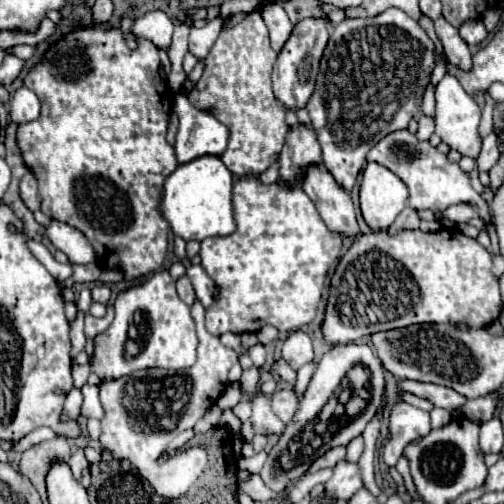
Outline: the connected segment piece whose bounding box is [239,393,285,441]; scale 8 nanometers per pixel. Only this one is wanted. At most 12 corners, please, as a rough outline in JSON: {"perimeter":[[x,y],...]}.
{"perimeter":[[255,393],[253,415],[239,431],[241,441],[259,433],[281,435],[285,423],[267,395]]}

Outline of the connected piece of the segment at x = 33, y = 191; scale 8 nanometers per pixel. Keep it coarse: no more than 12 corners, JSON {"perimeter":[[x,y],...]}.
{"perimeter":[[25,173],[19,195],[31,211],[39,211],[37,179]]}

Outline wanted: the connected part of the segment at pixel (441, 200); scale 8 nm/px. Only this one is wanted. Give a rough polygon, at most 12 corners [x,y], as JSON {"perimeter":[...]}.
{"perimeter":[[407,129],[389,133],[367,161],[409,187],[413,209],[489,205],[469,175]]}

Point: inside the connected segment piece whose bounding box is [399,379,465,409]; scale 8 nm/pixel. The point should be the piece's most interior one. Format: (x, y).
(440, 396)

